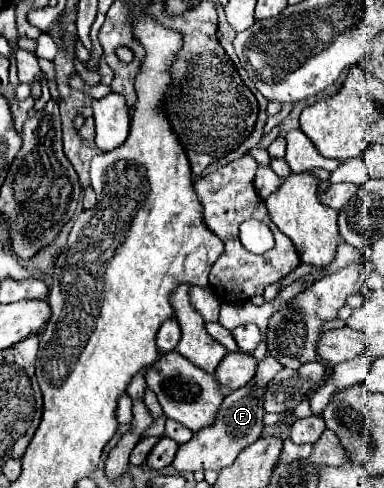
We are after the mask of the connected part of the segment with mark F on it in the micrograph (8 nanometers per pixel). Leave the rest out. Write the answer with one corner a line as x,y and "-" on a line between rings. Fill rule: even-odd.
267,356
263,362
259,362
257,374
251,380
249,386
243,386
235,392
231,392
229,396
225,396
215,422
209,428
203,428
201,432
195,432
193,438
185,444
179,446
175,460
173,460
173,468
177,472
197,472
197,470
221,470
227,468
229,464
235,462
235,458
239,456
239,452
243,448
247,448
249,444
253,444
261,432
263,432
263,386
271,380
271,376
275,376
281,370
281,364
277,362
277,358

